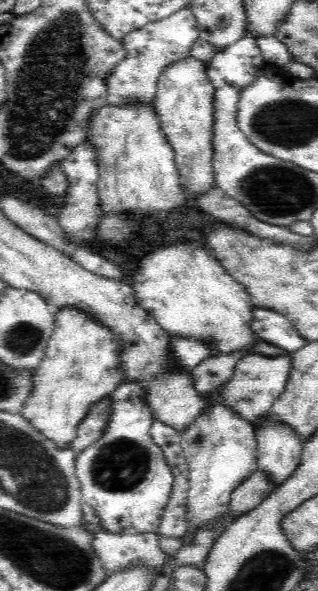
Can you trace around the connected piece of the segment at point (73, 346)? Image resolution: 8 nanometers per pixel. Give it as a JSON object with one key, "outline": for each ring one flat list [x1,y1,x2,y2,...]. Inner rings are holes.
{"outline":[[66,311,55,317,55,331,44,358,39,371,32,376,28,397,19,414,57,451,74,452,80,427,91,407,123,383,117,347,112,335,96,323]]}

